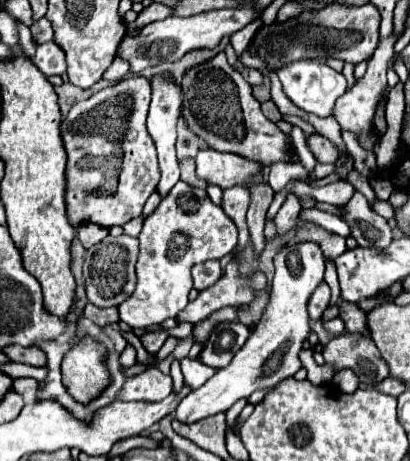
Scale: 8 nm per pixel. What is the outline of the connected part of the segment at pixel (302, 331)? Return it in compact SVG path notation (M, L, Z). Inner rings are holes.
M302 241L294 245L286 245L274 257L274 281L270 289L268 307L262 313L256 329L248 337L246 345L234 355L232 363L214 377L210 377L200 389L190 391L174 411L174 417L182 423L196 423L204 417L228 411L238 399L250 397L258 389L272 389L286 377L292 377L302 365L298 353L302 343L308 339L308 311L306 303L312 291L324 281L324 253L320 245Z

